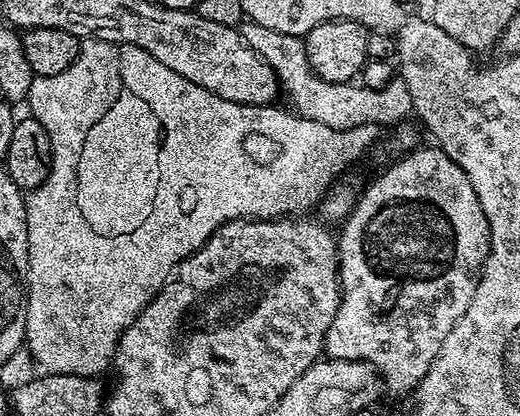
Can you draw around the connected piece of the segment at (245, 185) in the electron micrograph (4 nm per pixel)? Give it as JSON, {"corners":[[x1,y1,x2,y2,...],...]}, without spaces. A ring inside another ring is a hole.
{"corners":[[86,37,81,41,81,54,75,59,75,63,71,63,71,67,67,67,67,71,59,71,59,75,47,75,46,77,34,76,33,83,30,87,27,98,28,112,35,119,39,119,39,123,43,123,43,127,47,127,47,135,51,139,51,147,53,148,53,166,49,169,47,179,39,188,32,190,28,194,25,202,25,210,27,211,27,243,29,244,29,267,25,271,25,280,27,282,27,304,25,307,25,339,24,344,29,345,29,353,33,356,33,361,38,365,42,374,58,373,59,375,79,375,80,377,97,377,112,364,113,356,117,350,117,344,121,338,121,333,126,329,132,321,141,314,143,309,147,307,147,303,151,303,151,299,161,288,164,287,166,281,174,276,175,270,181,262,185,261,195,251,199,251,199,247,203,247,203,243,207,243,207,239,211,239,211,235,219,227,223,227,223,223,234,221,235,219,276,219,286,215,297,215,302,211,309,209,318,204,321,198,333,188,337,177,344,171,348,165,353,165,373,144,377,141,377,133,379,133,376,125,360,125,352,131,338,131,331,129,319,123,312,121,306,117,298,115,296,112,290,111,288,108,277,109,276,104,272,105,244,105,243,103,231,103,227,99,219,99,219,95,215,95,211,91,207,91,203,87,199,87,195,83,191,83,191,79,183,79,183,75,179,75,175,71,171,71,171,67,163,67,163,63,159,63,159,59,155,59,155,55,147,55,147,51,143,51,134,45,120,45,119,43,111,43,104,41,98,37]]}

